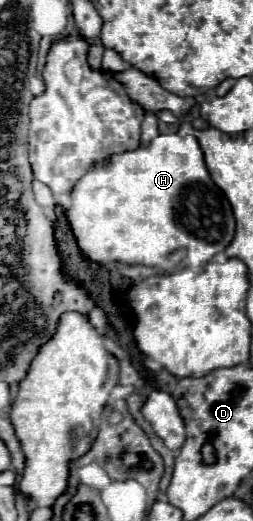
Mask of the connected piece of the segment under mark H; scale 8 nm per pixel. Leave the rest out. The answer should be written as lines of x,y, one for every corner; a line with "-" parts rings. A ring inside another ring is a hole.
158,134
148,146
140,146
132,152
124,152
124,154
116,154
110,158
110,162
106,166
102,164
92,164
92,168
78,180
78,184
72,190
72,208
66,212
72,232
78,240
80,250
94,262
106,264
110,266
112,262
128,262
128,264
144,264
144,266
152,266
158,270
168,270
168,272
178,272
186,266
198,266
198,264
206,264
212,260
214,254
224,252
226,246
232,242
234,238
234,216
232,216
232,208
230,202
226,200
224,192
212,182
206,164
204,164
204,156
202,150
198,146
198,140
194,136
178,136
178,134

